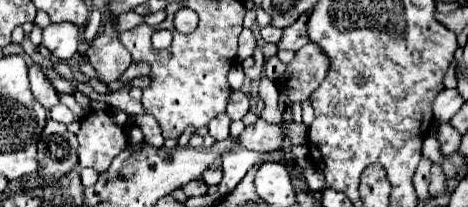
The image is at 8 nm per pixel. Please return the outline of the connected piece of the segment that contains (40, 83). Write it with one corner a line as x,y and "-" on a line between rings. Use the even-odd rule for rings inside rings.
36,64
30,66
30,82
32,82
32,92
34,92
34,96
38,98
38,102
40,102
46,110
50,110
52,106
56,106
56,104
60,102
56,88
54,88
52,82
44,76
42,68
36,66

